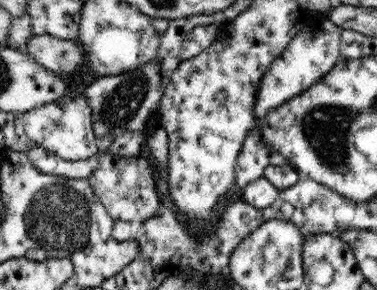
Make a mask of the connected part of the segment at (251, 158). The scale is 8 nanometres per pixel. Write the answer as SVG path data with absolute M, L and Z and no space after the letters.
M257 118L254 127L248 132L239 155L237 187L245 187L251 181L263 177L265 167L269 165L291 167L299 174L297 166L281 156L276 149L263 142L261 138L261 119Z

